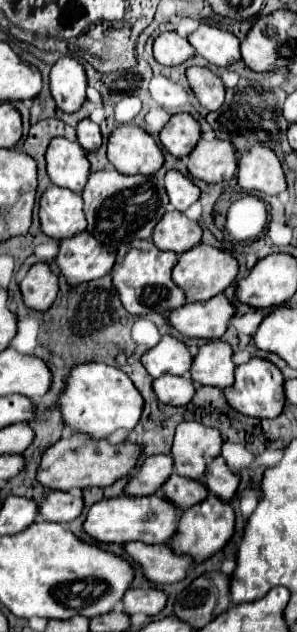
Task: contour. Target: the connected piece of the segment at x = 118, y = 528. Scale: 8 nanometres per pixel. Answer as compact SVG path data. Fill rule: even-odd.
M120 495L114 499L102 499L94 503L84 521L84 533L100 543L126 543L126 541L144 541L144 543L170 543L176 533L180 513L174 511L170 503L164 503L160 495L150 497L128 497Z

